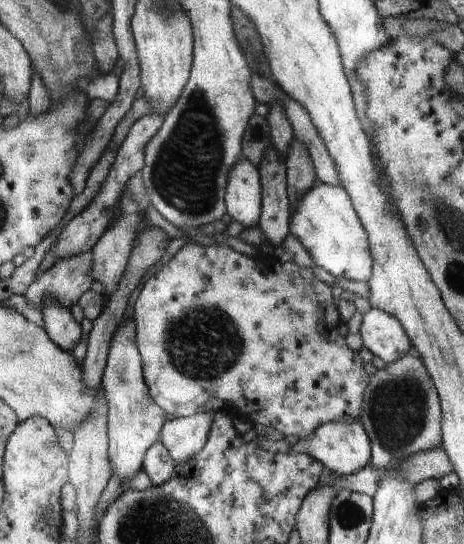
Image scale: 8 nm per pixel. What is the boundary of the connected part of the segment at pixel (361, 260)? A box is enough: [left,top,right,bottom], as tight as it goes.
[289,184,374,282]

